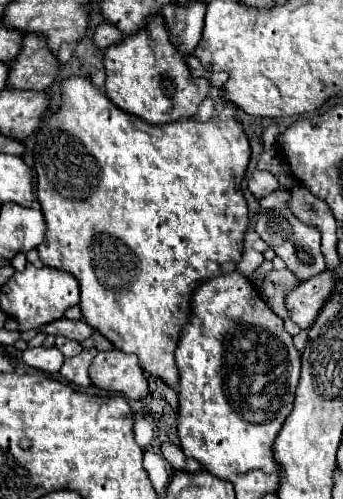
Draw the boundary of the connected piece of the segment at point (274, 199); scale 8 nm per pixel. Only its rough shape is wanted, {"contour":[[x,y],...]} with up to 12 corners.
{"contour":[[284,188],[260,198],[262,208],[284,208],[290,192]]}

